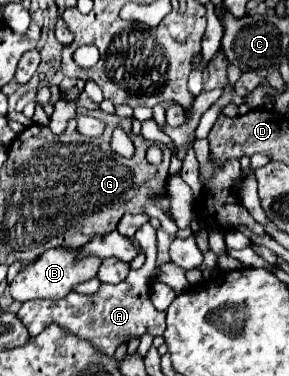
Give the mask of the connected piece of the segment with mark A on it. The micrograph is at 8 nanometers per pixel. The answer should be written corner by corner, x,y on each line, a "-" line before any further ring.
150,222
142,224
134,234
134,240
146,252
146,262
140,270
130,270
120,284
102,284
100,290
92,296
80,296
70,292
60,300
30,300
24,302
16,312
18,320
26,326
30,336
38,336
44,326
60,324
72,334
90,340
102,354
114,356
116,348
132,338
142,338
144,334
160,336
166,328
164,312
158,312
150,302
150,274
156,268
156,230

